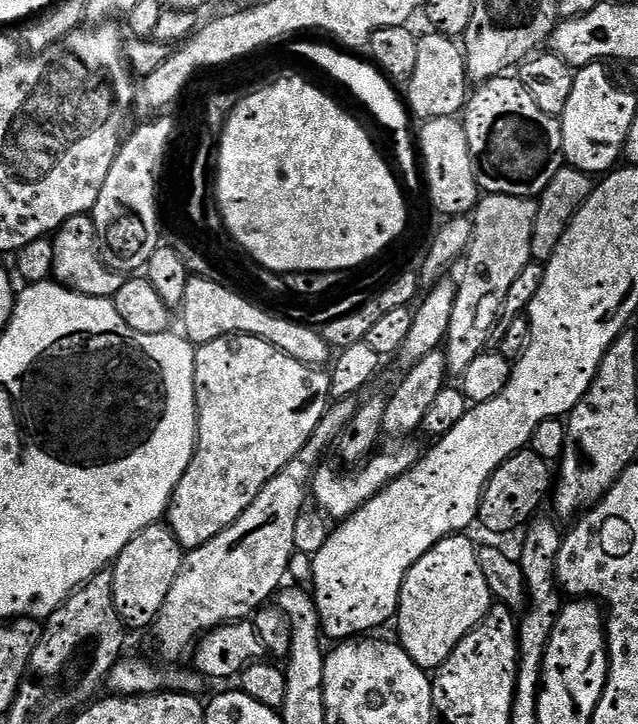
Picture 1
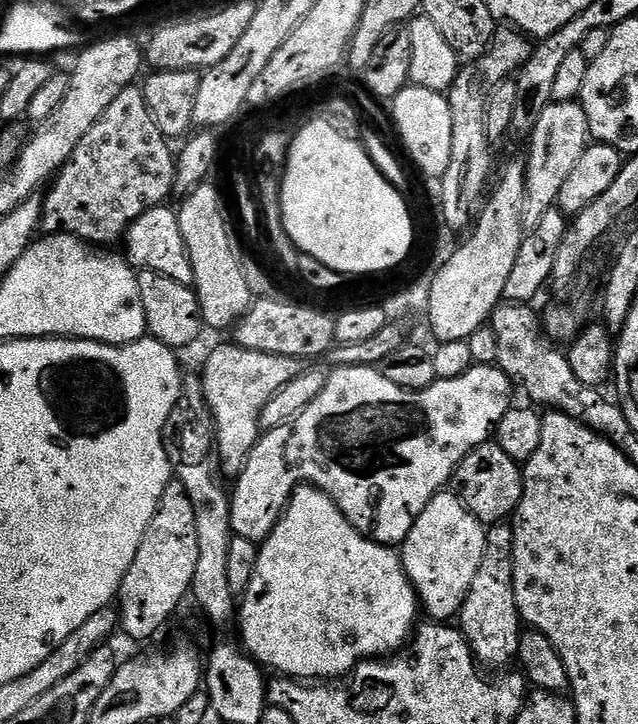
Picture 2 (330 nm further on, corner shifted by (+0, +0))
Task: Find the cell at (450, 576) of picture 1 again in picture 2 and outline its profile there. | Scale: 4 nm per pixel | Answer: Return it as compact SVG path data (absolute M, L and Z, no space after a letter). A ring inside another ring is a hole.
M452 490L430 498L430 506L418 514L418 522L414 522L403 542L402 559L419 607L423 611L425 608L433 621L448 622L459 617L466 594L470 594L474 574L478 574L478 566L482 566L482 554L486 550L485 531L485 525L466 510Z

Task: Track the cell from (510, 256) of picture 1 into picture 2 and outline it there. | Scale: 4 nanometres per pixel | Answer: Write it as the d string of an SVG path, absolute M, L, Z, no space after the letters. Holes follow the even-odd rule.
M576 100L554 102L546 106L546 110L542 110L526 144L528 156L526 155L524 166L524 203L522 205L525 225L536 224L538 218L546 214L546 210L554 207L558 190L562 190L570 170L578 163L578 158L582 158L589 143L586 114Z

